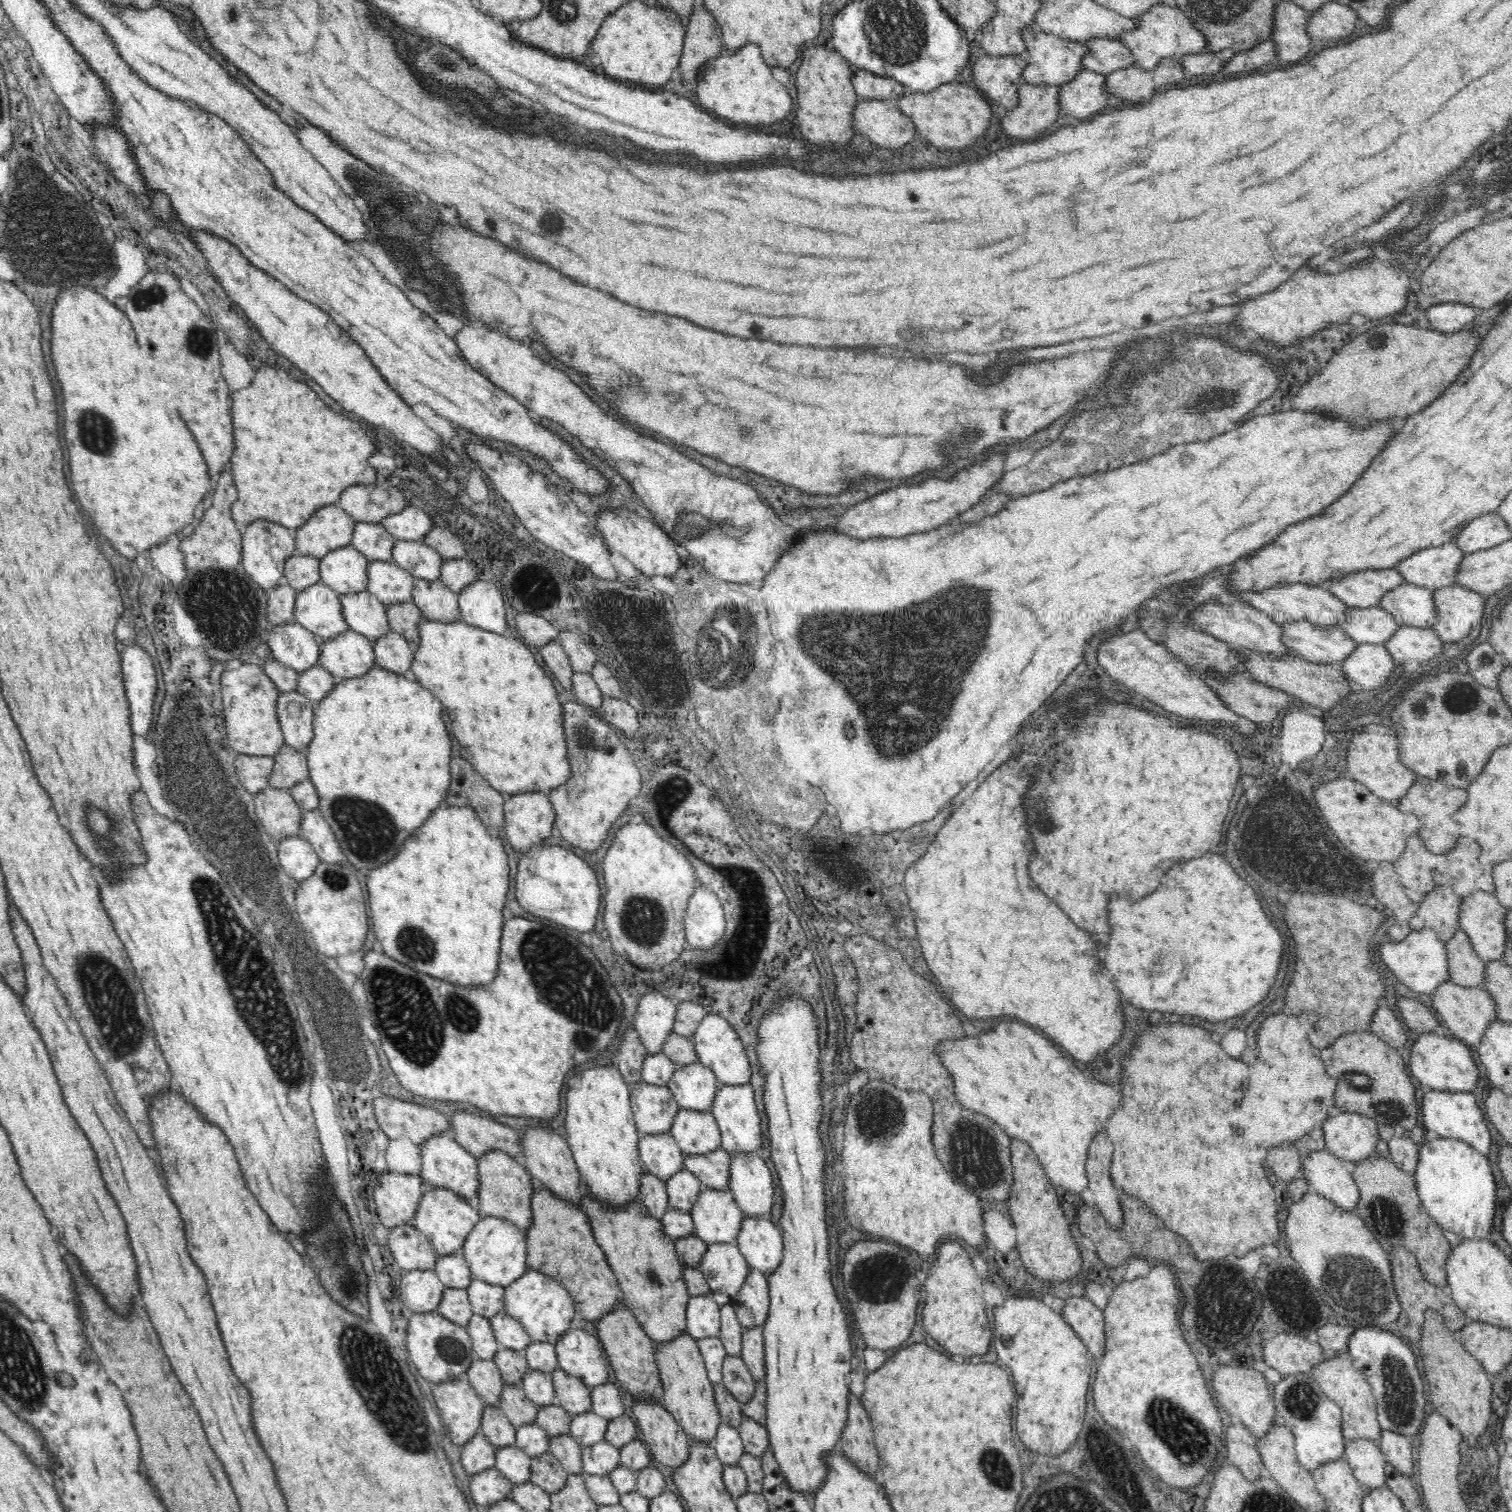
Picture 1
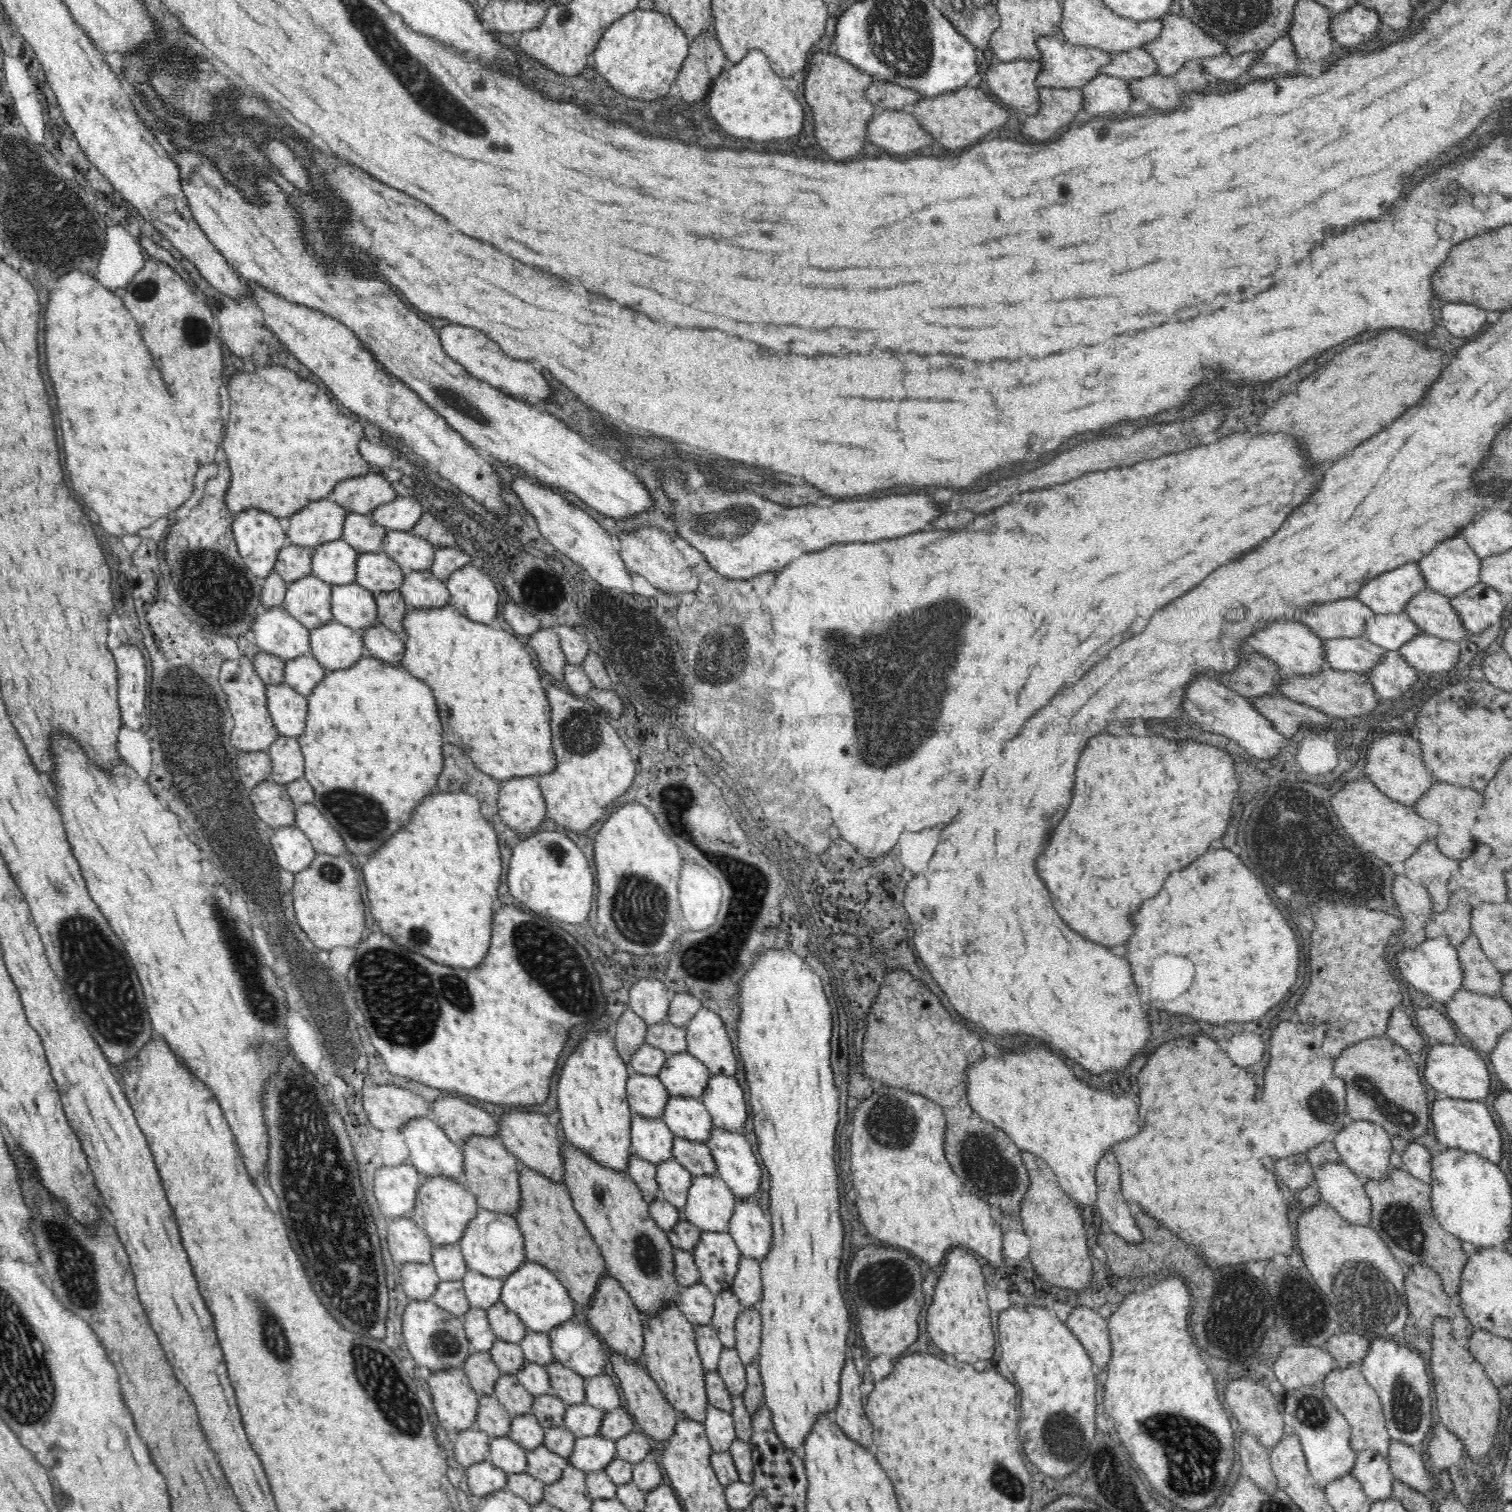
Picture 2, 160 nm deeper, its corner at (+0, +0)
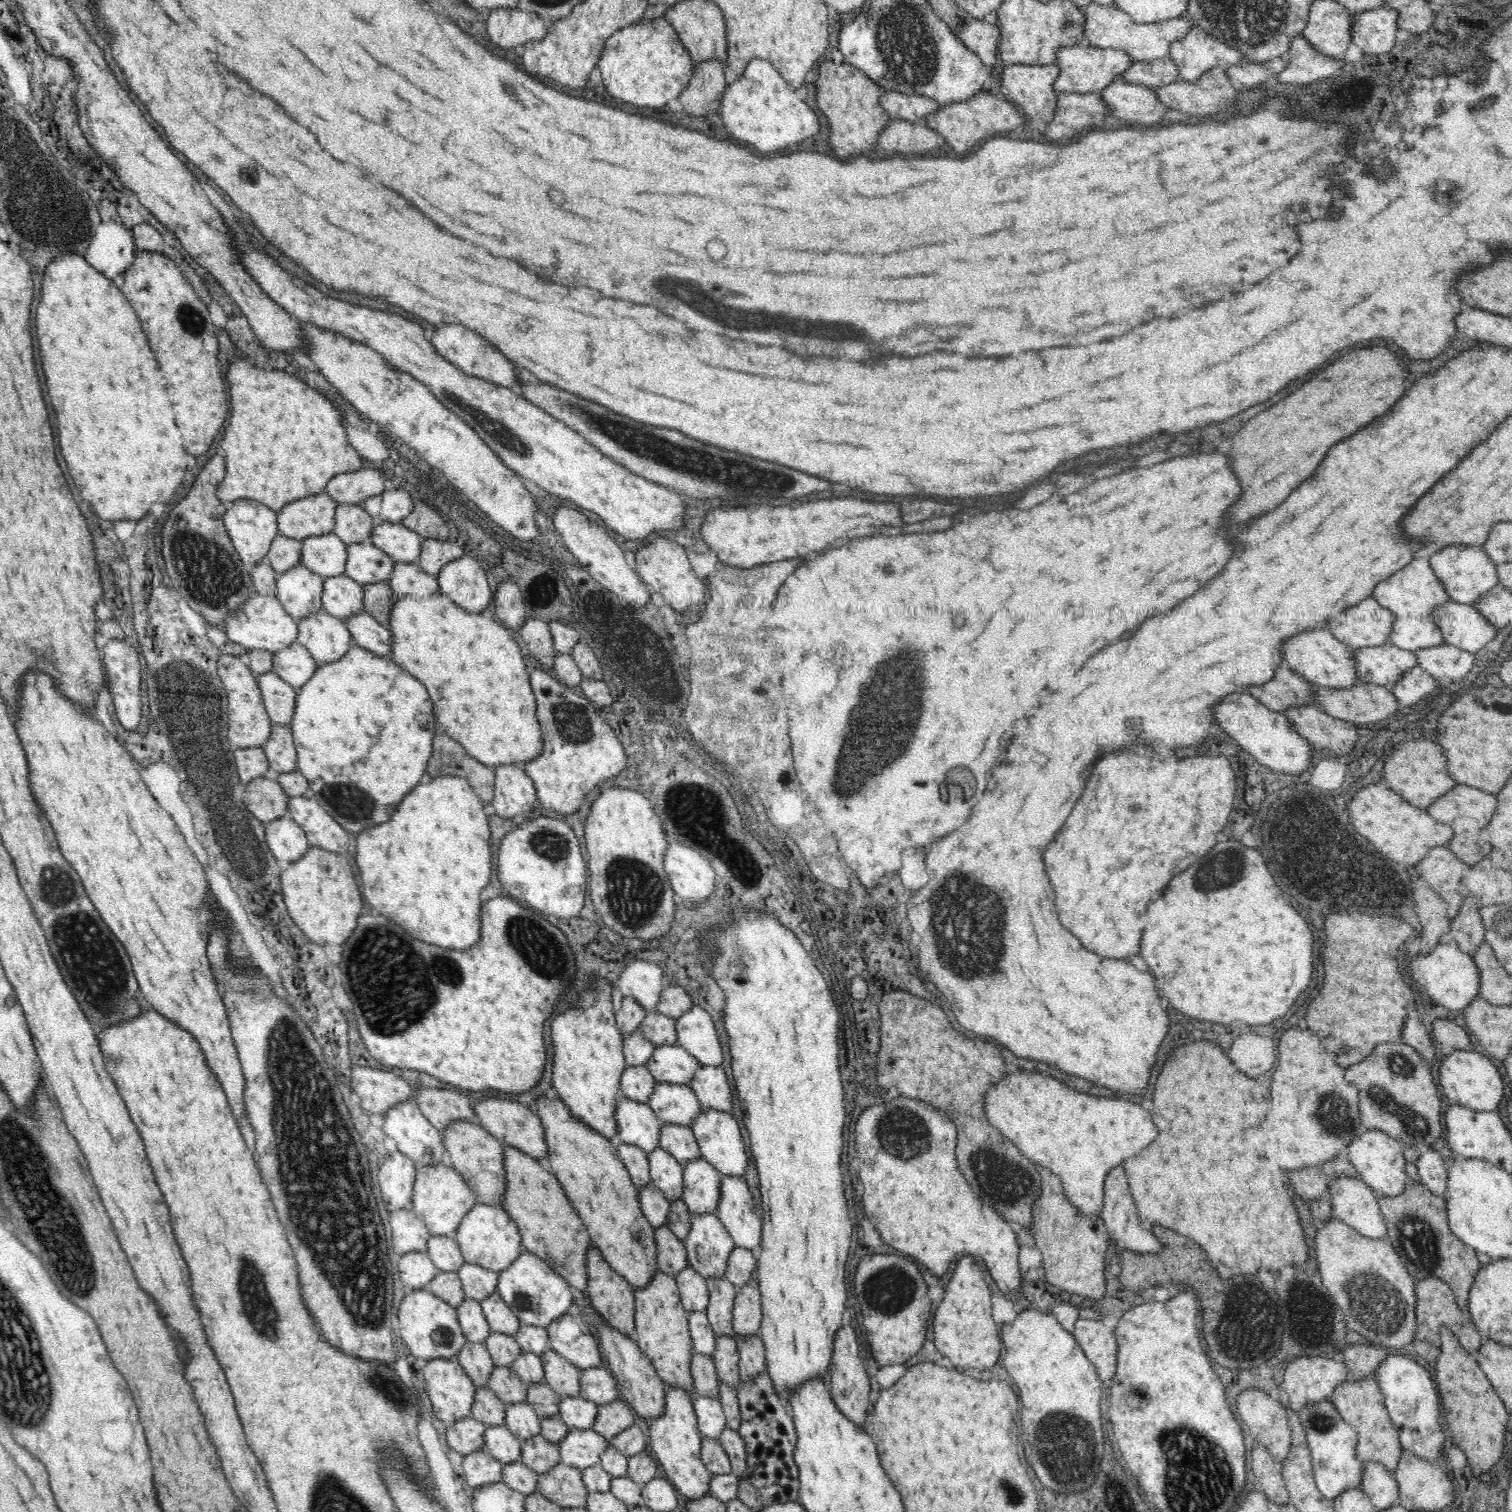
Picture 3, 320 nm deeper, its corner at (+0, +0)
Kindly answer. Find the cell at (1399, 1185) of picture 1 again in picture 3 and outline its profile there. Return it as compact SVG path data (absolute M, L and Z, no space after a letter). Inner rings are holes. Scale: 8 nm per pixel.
M1411 1182L1395 1197L1379 1197L1379 1207L1387 1226L1388 1242L1416 1282L1430 1277L1440 1279L1452 1289L1458 1306L1468 1310L1469 1290L1482 1265L1476 1252L1448 1226L1445 1197L1436 1196L1422 1183Z

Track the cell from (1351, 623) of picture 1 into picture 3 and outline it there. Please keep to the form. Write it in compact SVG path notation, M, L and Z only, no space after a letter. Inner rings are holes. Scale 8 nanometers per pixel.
M1396 617L1392 644L1406 651L1426 650L1446 645L1440 627L1430 618Z

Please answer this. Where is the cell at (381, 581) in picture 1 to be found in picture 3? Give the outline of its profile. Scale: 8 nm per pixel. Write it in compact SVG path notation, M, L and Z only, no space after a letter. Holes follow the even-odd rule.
M372 542L352 543L346 548L344 572L358 584L374 584L390 580L391 559Z

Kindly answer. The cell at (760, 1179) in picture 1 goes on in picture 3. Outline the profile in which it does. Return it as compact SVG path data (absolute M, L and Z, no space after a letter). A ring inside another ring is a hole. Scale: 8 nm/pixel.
M701 1108L701 1113L690 1124L690 1128L698 1144L700 1155L713 1164L721 1175L745 1177L748 1154L744 1148L738 1122L732 1118L731 1113Z

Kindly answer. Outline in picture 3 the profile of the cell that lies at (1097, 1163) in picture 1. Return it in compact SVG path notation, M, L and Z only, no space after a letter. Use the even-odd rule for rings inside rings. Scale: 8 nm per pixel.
M1122 1166L1112 1168L1112 1172L1108 1172L1108 1176L1106 1176L1103 1207L1100 1217L1104 1221L1107 1230L1109 1230L1110 1237L1114 1238L1127 1251L1150 1255L1158 1254L1165 1249L1154 1233L1149 1232L1140 1225L1142 1219L1137 1213L1136 1204L1132 1202L1132 1192L1128 1188L1126 1174L1124 1174Z

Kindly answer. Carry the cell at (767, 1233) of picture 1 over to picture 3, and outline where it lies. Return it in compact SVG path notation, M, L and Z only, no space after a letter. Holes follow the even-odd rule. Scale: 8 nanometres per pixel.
M721 1176L720 1198L716 1204L716 1215L734 1239L744 1249L759 1246L762 1220L756 1215L756 1206L745 1178Z

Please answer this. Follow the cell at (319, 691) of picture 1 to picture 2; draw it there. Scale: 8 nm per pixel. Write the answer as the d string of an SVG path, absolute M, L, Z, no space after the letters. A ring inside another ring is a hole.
M311 652L284 663L284 680L288 686L304 697L308 697L316 684L322 680L326 670L318 663Z

